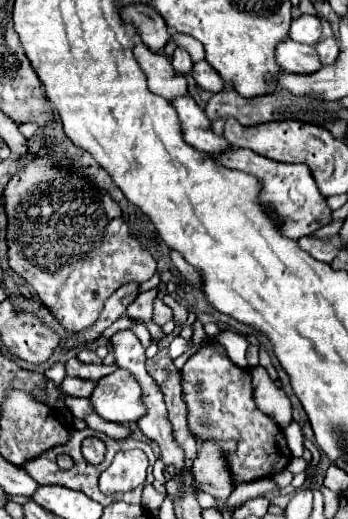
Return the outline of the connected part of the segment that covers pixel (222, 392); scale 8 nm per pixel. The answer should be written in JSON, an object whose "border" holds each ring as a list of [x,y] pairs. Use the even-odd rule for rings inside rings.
{"border":[[[216,344],[202,346],[182,368],[184,372],[184,402],[188,406],[188,424],[192,434],[204,440],[236,440],[236,454],[228,454],[228,466],[236,484],[252,482],[264,476],[282,472],[292,454],[288,450],[284,432],[276,422],[256,408],[252,400],[252,378],[248,370],[234,366],[222,348]]]}

